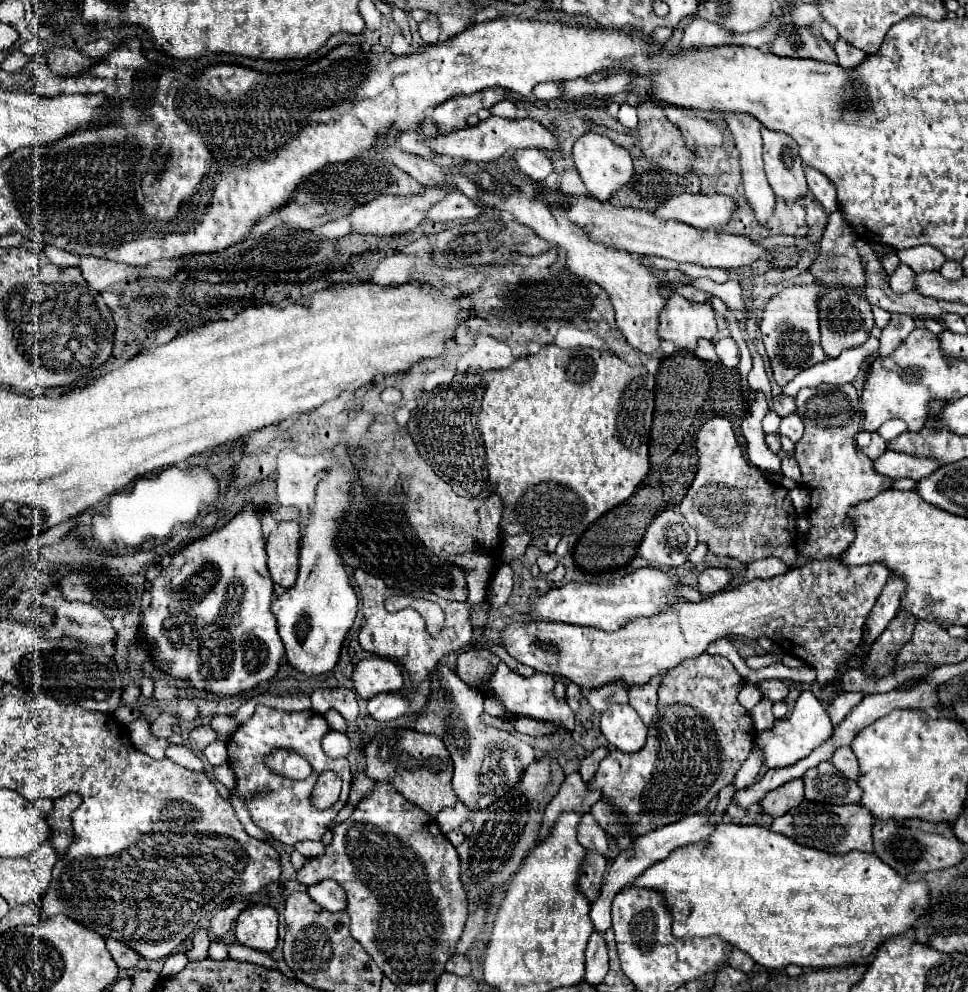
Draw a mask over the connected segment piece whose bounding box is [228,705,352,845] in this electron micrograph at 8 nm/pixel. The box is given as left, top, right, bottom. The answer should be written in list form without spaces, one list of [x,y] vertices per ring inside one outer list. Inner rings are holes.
[[[258,705],[252,719],[242,723],[240,729],[228,739],[228,763],[232,765],[232,769],[236,773],[236,793],[248,801],[252,821],[260,829],[270,833],[274,839],[282,841],[284,845],[296,845],[298,841],[306,841],[306,839],[320,841],[322,835],[328,831],[330,823],[334,821],[334,817],[338,815],[338,811],[348,801],[348,789],[352,783],[350,763],[348,763],[348,759],[330,759],[322,751],[320,739],[328,731],[330,731],[330,727],[326,725],[326,719],[322,715],[316,715],[316,711],[312,711],[312,709],[294,713],[294,711],[280,711],[280,709],[270,709],[270,707]],[[278,747],[292,749],[292,751],[300,753],[302,757],[306,757],[310,761],[314,773],[302,781],[286,779],[286,777],[272,773],[264,765],[264,757],[266,757],[266,753],[270,753],[272,749],[278,749]],[[326,769],[336,771],[342,777],[342,793],[340,793],[340,799],[332,807],[318,809],[310,797],[312,797],[314,783],[318,779],[318,771],[326,771]],[[254,791],[262,791],[262,793],[258,793],[250,801],[250,795]]]

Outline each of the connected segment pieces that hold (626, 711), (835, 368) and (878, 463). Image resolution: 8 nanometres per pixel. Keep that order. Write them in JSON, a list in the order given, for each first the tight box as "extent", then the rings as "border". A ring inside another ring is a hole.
[{"extent":[600,703,646,753],"border":[[[614,703],[608,707],[600,719],[600,731],[608,743],[624,753],[634,753],[646,743],[646,725],[630,705]]]},{"extent":[782,337,878,397],"border":[[[868,337],[868,341],[864,345],[842,351],[842,355],[836,359],[826,359],[824,363],[818,363],[814,367],[804,369],[782,391],[790,397],[796,397],[796,393],[802,387],[818,387],[822,383],[830,383],[830,385],[852,383],[856,379],[856,375],[860,373],[862,363],[868,357],[874,357],[876,351],[878,351],[878,339]]]},{"extent":[874,451,940,481],"border":[[[888,451],[880,459],[874,461],[874,469],[882,475],[888,475],[892,479],[902,479],[902,477],[912,477],[916,481],[932,475],[936,469],[940,469],[938,459],[930,457],[914,457],[908,453],[900,451]]]}]

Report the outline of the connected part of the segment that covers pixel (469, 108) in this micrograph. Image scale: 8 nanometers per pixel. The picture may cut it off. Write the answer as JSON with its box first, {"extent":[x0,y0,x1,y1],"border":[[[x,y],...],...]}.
{"extent":[434,89,506,135],"border":[[[484,89],[476,95],[458,95],[434,109],[434,125],[438,135],[448,135],[452,131],[468,127],[468,115],[476,115],[480,109],[492,109],[498,101],[506,99],[504,89]]]}

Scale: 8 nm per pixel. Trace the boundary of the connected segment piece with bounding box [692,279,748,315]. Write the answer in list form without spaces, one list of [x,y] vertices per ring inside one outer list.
[[[696,279],[696,281],[692,281],[692,285],[698,287],[698,289],[702,289],[702,291],[714,293],[714,295],[720,297],[728,307],[738,309],[738,311],[742,311],[744,315],[748,313],[748,309],[746,309],[746,303],[748,303],[748,301],[746,301],[746,297],[744,297],[738,281],[728,281],[728,283],[718,285],[718,283],[712,283],[710,279]]]

